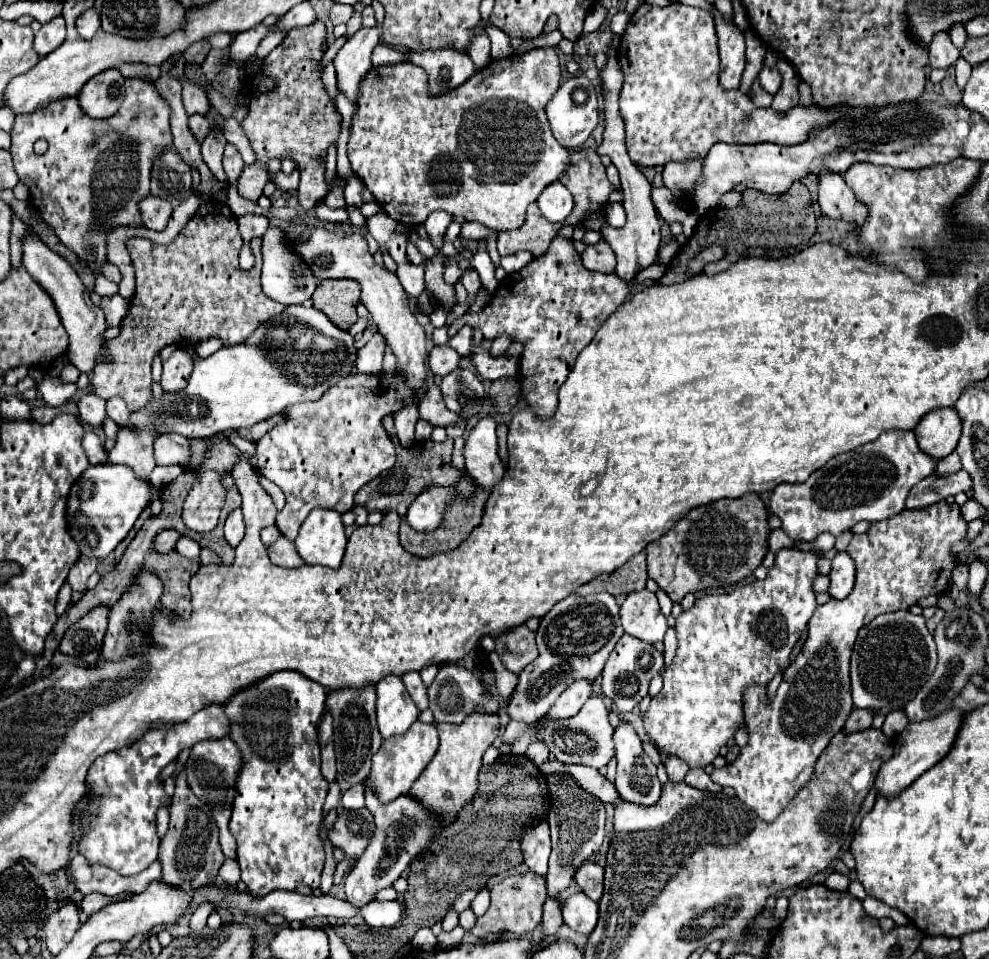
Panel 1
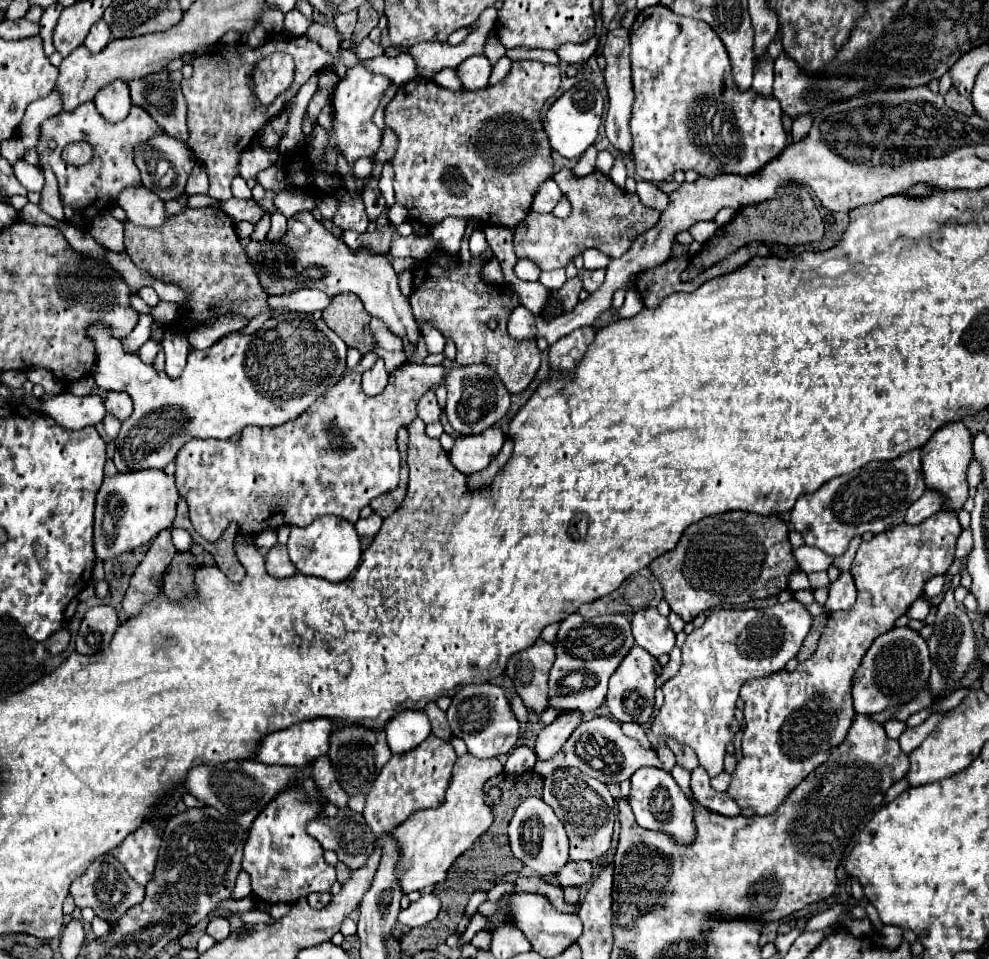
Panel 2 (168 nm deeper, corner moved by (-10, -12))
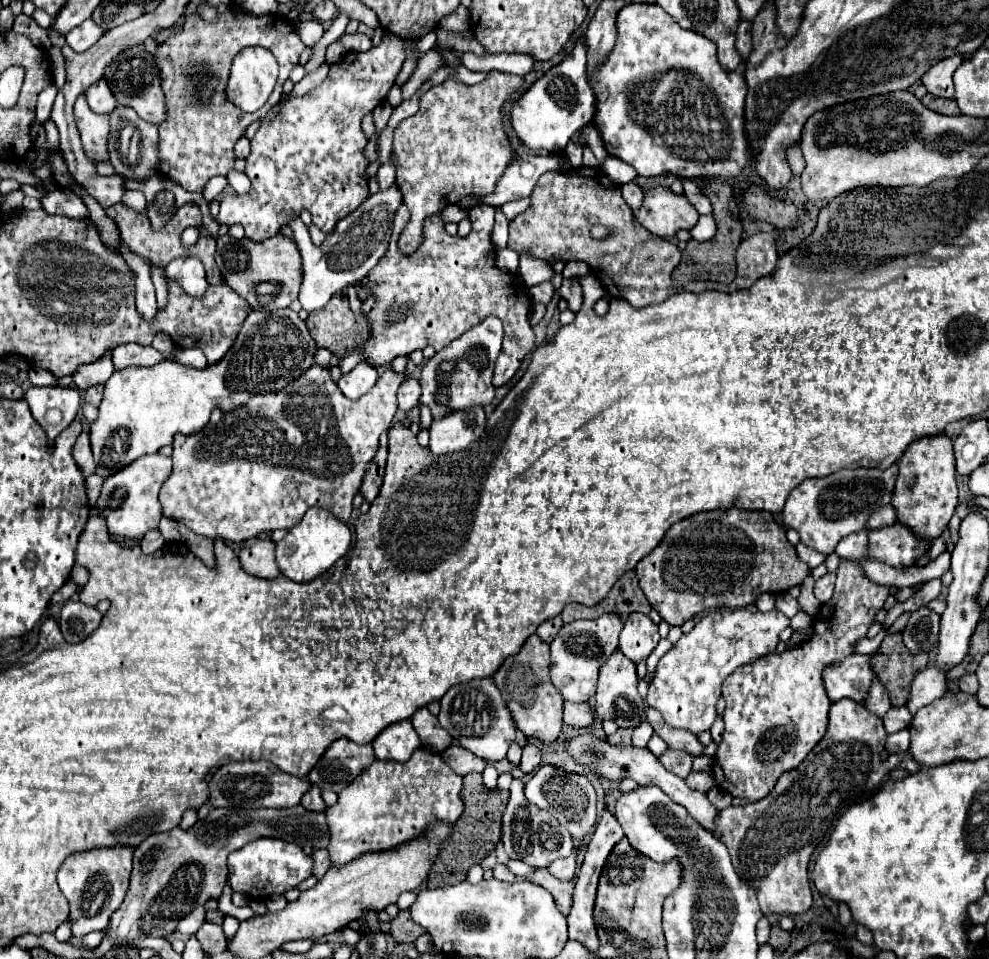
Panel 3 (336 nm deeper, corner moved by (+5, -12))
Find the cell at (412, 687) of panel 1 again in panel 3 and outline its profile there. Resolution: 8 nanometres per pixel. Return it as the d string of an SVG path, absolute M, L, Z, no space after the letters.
M421 707L415 711L415 715L411 717L411 723L421 739L421 743L425 747L429 747L431 751L443 751L445 747L449 747L451 743L451 735L447 731L443 731L443 727L437 723L437 717L429 713L427 707Z

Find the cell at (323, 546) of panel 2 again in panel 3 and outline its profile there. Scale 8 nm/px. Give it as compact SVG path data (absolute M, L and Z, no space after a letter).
M311 507L303 521L293 527L279 543L275 549L275 559L277 559L277 567L279 571L297 581L297 583L307 583L313 581L315 577L323 575L325 571L329 571L329 567L333 567L335 561L339 561L351 545L351 531L345 523L341 523L339 519L333 519L329 515L329 511L321 511L319 507Z

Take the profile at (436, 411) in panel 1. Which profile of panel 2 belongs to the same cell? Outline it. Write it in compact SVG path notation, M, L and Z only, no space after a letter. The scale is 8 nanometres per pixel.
M434 389L426 391L426 393L420 397L420 401L418 401L418 417L420 417L424 423L434 423L434 421L440 421L440 413L442 413L442 409L438 407Z

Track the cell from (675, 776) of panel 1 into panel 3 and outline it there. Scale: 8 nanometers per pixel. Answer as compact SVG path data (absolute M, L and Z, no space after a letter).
M647 709L647 721L653 727L653 731L667 743L669 749L681 749L693 757L703 753L703 745L699 743L699 739L695 735L689 735L689 731L673 731L669 725L663 723L663 719L657 711Z

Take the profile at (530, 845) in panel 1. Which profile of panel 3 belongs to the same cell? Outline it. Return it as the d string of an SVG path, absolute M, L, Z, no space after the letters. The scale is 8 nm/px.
M515 777L509 791L511 791L511 797L501 817L501 841L503 841L507 855L531 867L549 867L555 859L569 857L575 847L573 839L569 839L569 833L565 831L565 827L557 823L555 817L551 817L547 811L541 811L537 805L525 799L523 777Z

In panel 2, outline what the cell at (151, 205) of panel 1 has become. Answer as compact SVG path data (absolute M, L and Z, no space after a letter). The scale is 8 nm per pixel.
M144 185L128 187L128 191L122 191L118 195L116 203L126 211L128 219L134 225L156 229L166 221L162 199L154 191L148 191Z

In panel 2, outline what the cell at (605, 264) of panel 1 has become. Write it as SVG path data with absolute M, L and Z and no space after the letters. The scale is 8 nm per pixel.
M596 269L596 271L584 271L584 275L582 275L582 283L584 283L584 289L588 291L588 293L592 293L592 291L596 291L602 283L604 283L604 269Z

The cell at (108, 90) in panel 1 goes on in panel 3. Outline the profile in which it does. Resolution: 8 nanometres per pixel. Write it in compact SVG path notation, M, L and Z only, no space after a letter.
M99 79L97 83L93 83L85 91L85 97L87 97L87 103L89 103L91 111L95 111L95 113L111 113L117 105L105 79Z

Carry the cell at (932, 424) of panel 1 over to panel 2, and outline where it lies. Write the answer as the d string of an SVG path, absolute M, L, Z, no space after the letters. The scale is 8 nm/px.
M962 421L948 423L940 431L936 431L936 435L932 435L932 439L920 451L922 451L922 473L924 473L926 487L940 491L946 497L946 505L944 505L946 511L958 513L968 499L966 469L972 461L972 435L970 435L970 431L966 429L966 425Z

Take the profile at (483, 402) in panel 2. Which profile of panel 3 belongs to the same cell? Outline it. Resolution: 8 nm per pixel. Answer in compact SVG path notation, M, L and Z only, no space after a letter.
M487 317L473 329L469 329L461 339L455 339L447 351L435 353L421 369L421 403L425 403L433 419L443 419L455 411L467 411L473 407L485 407L495 397L495 387L491 383L493 365L501 351L503 341L503 323L497 317Z

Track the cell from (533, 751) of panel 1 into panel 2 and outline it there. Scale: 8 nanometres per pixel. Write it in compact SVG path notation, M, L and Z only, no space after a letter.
M580 711L562 713L552 725L546 725L546 727L540 731L540 735L538 735L538 739L536 739L536 747L534 747L534 749L536 749L536 755L538 755L540 759L550 759L550 757L554 757L554 755L560 751L564 739L568 739L570 733L572 733L578 725L580 725Z

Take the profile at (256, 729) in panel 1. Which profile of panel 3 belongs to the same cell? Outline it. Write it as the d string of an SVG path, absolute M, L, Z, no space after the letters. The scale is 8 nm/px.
M261 837L257 841L247 843L245 847L233 851L227 859L229 863L229 885L233 891L245 893L249 899L263 901L271 895L287 893L297 887L301 881L311 877L313 859L301 851L301 847L293 843L285 843L283 839Z

